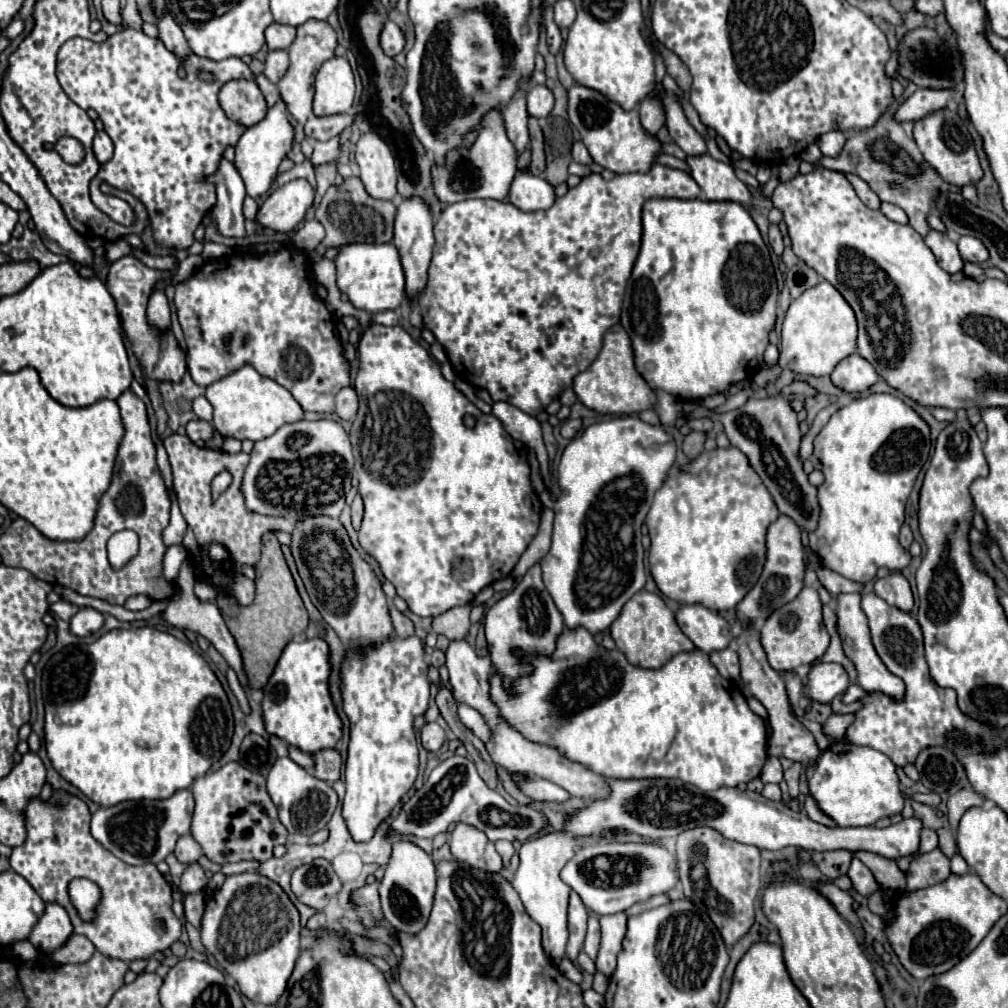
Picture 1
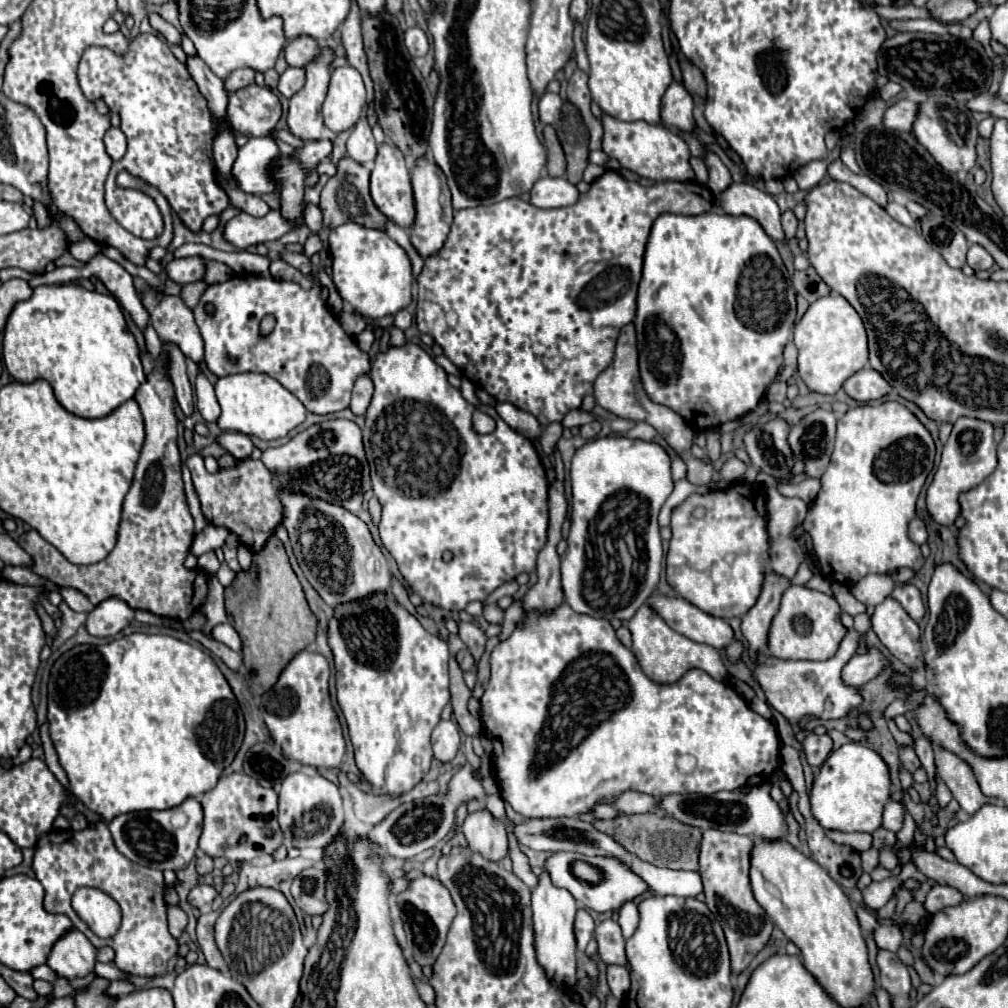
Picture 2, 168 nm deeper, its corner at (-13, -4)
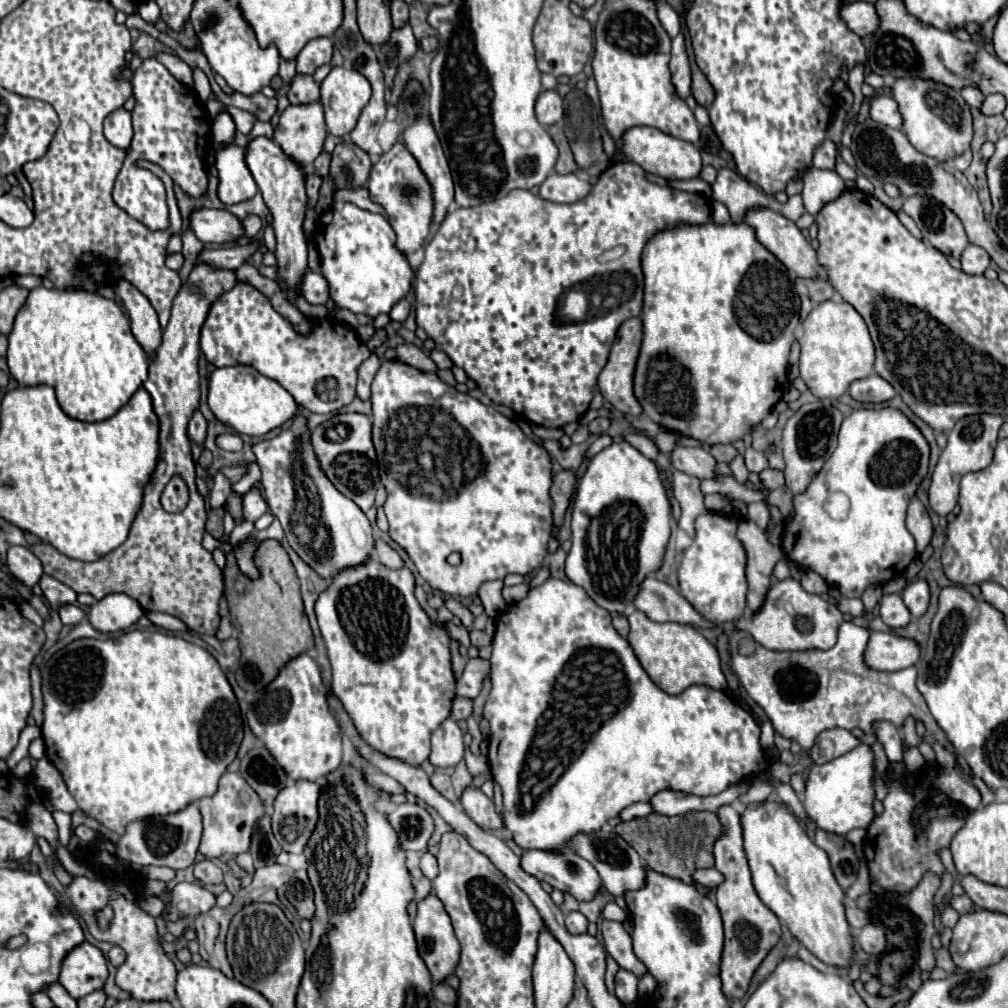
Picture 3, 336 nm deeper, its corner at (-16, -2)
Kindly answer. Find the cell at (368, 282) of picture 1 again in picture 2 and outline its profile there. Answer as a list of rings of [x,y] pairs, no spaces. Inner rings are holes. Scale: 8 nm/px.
[[[343,223],[339,227],[333,227],[329,231],[329,253],[333,257],[333,273],[331,279],[335,283],[337,293],[345,303],[353,307],[355,313],[359,313],[365,319],[383,319],[387,315],[395,315],[397,311],[405,309],[411,303],[413,297],[413,275],[411,275],[411,261],[407,253],[389,239],[379,229],[369,229],[359,223]]]

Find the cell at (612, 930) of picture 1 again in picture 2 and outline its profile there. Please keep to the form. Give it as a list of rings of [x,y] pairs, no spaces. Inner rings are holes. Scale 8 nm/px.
[[[609,965],[609,967],[607,967],[607,981],[609,981],[611,993],[613,993],[617,999],[623,999],[623,997],[625,997],[625,993],[629,991],[629,987],[631,987],[627,967]]]

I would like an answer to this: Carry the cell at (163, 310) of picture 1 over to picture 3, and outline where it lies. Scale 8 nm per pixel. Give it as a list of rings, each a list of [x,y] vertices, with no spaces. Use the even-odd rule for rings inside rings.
[[[194,411],[192,419],[190,419],[190,425],[188,425],[188,433],[190,433],[190,437],[198,445],[204,443],[204,437],[206,437],[206,419],[204,419],[204,415],[200,411]]]

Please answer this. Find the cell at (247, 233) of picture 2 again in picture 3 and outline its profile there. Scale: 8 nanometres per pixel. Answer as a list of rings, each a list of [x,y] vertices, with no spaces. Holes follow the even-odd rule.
[[[202,209],[190,217],[192,231],[204,243],[232,243],[244,237],[244,223],[226,209]]]

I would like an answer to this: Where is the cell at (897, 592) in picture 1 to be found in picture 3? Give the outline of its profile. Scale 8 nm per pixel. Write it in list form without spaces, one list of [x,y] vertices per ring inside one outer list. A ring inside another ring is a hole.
[[[916,579],[912,583],[908,583],[902,591],[902,601],[906,603],[908,611],[914,617],[922,617],[928,609],[930,603],[930,593],[928,593],[928,583],[922,579]]]

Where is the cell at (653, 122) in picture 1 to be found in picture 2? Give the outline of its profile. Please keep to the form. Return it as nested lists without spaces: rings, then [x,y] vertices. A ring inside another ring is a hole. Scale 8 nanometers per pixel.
[[[673,81],[661,103],[661,119],[667,127],[675,127],[679,131],[691,131],[695,127],[693,121],[693,99],[683,87],[683,83]]]

